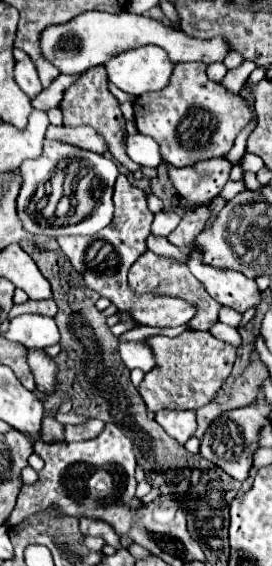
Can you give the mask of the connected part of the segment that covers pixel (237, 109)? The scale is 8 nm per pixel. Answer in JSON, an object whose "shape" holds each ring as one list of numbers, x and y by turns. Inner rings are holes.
{"shape":[[177,63,167,87,143,93,135,99,133,107,139,133,153,137,159,143,163,159,175,167,187,167,211,157,225,157,235,137,255,117,247,99,207,77,203,63]]}

